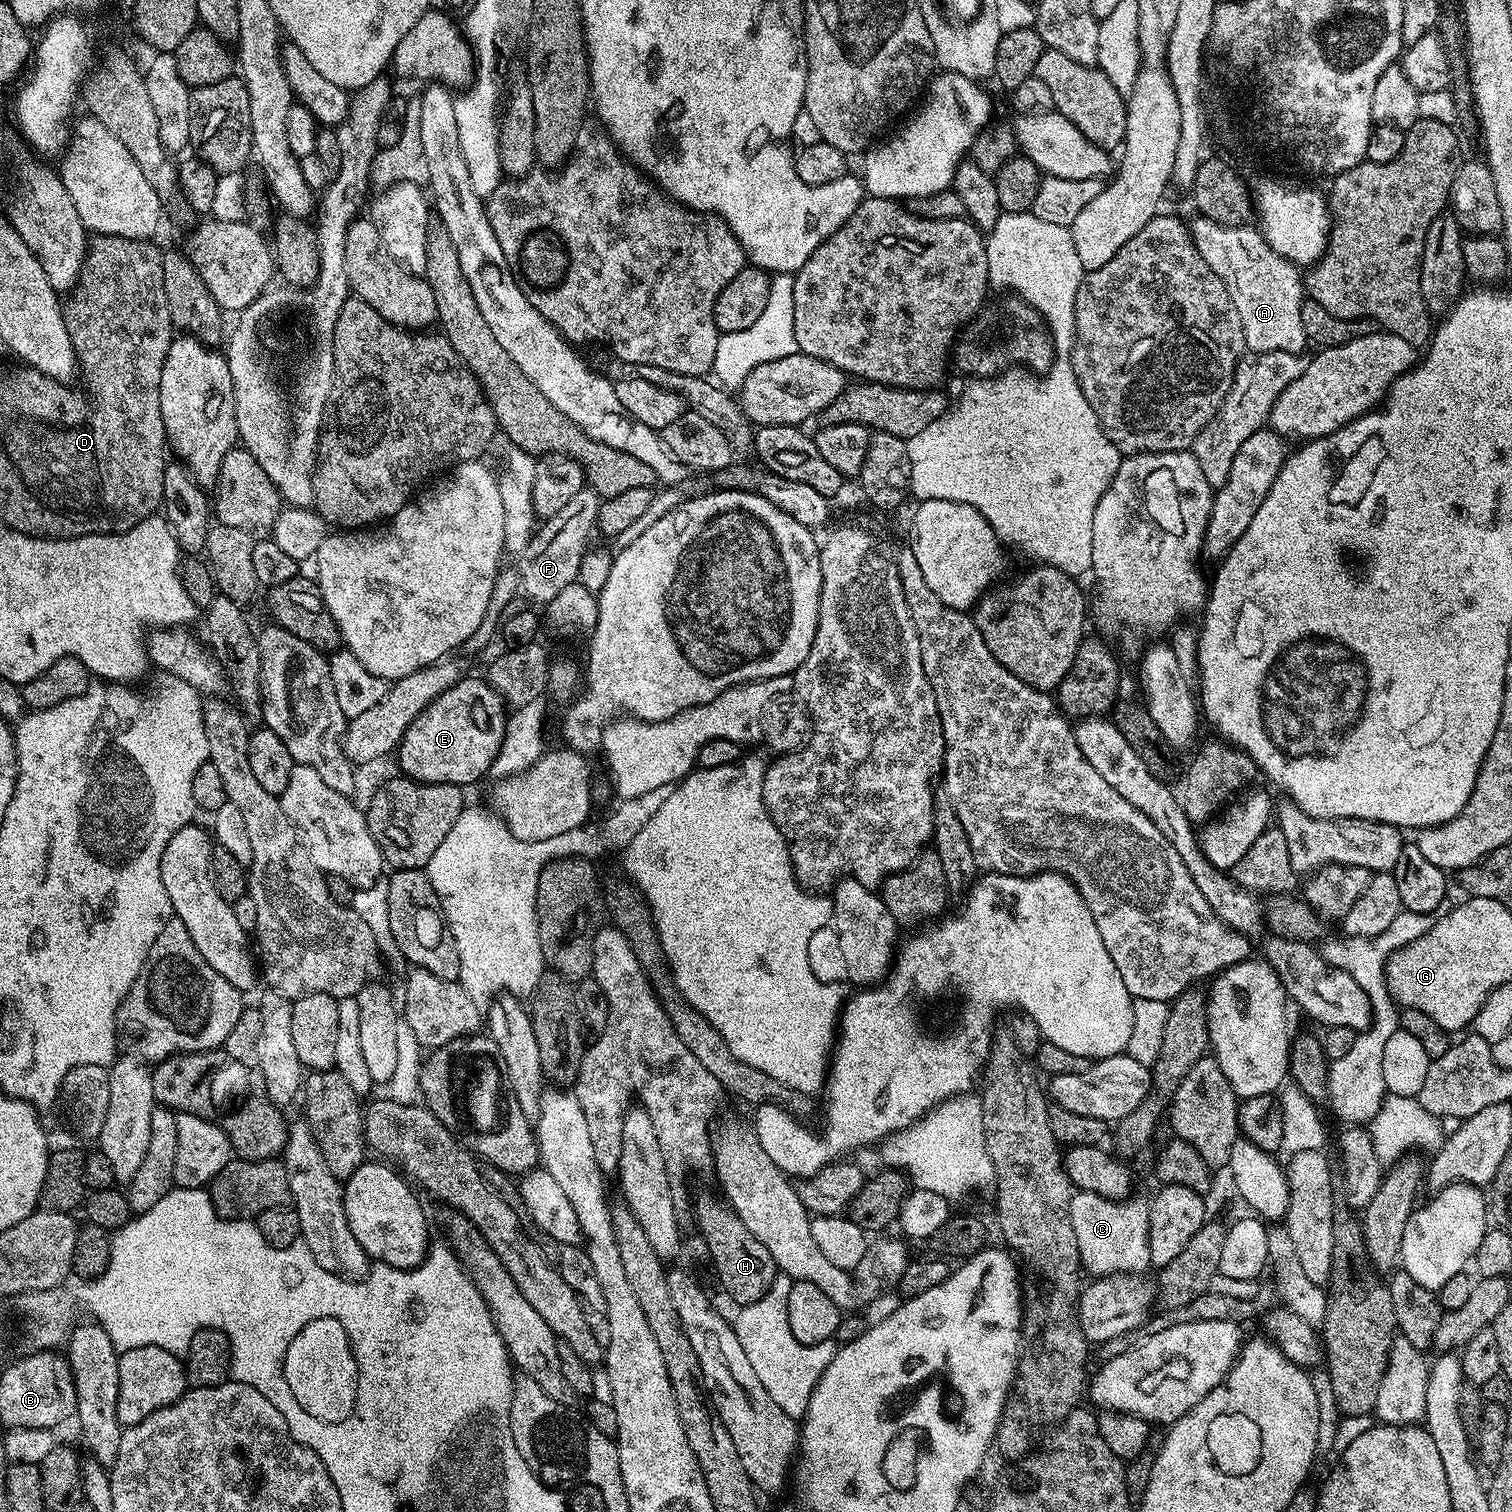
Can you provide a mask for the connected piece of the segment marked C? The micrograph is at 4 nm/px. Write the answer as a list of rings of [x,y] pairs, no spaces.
[[[1073,1191],[1070,1221],[1077,1239],[1080,1266],[1089,1277],[1117,1276],[1120,1272],[1143,1273],[1149,1267],[1148,1204],[1137,1198],[1107,1200],[1094,1192]]]

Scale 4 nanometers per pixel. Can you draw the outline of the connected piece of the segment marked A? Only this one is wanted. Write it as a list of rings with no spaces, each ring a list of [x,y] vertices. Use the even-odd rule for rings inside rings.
[[[1199,214],[1193,217],[1188,232],[1198,254],[1206,258],[1206,266],[1222,278],[1234,302],[1234,310],[1238,310],[1238,318],[1242,318],[1245,349],[1249,353],[1274,350],[1303,353],[1310,341],[1302,326],[1306,284],[1301,269],[1277,254],[1264,241],[1259,227],[1248,224],[1222,226],[1222,222],[1214,222]]]

